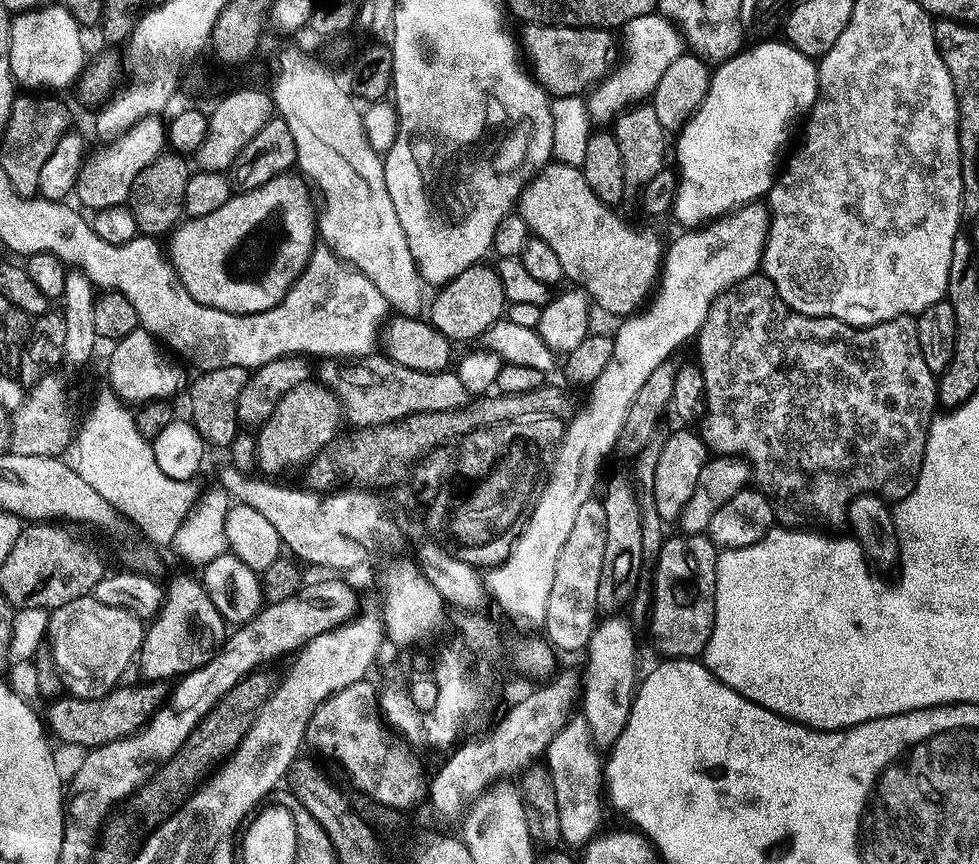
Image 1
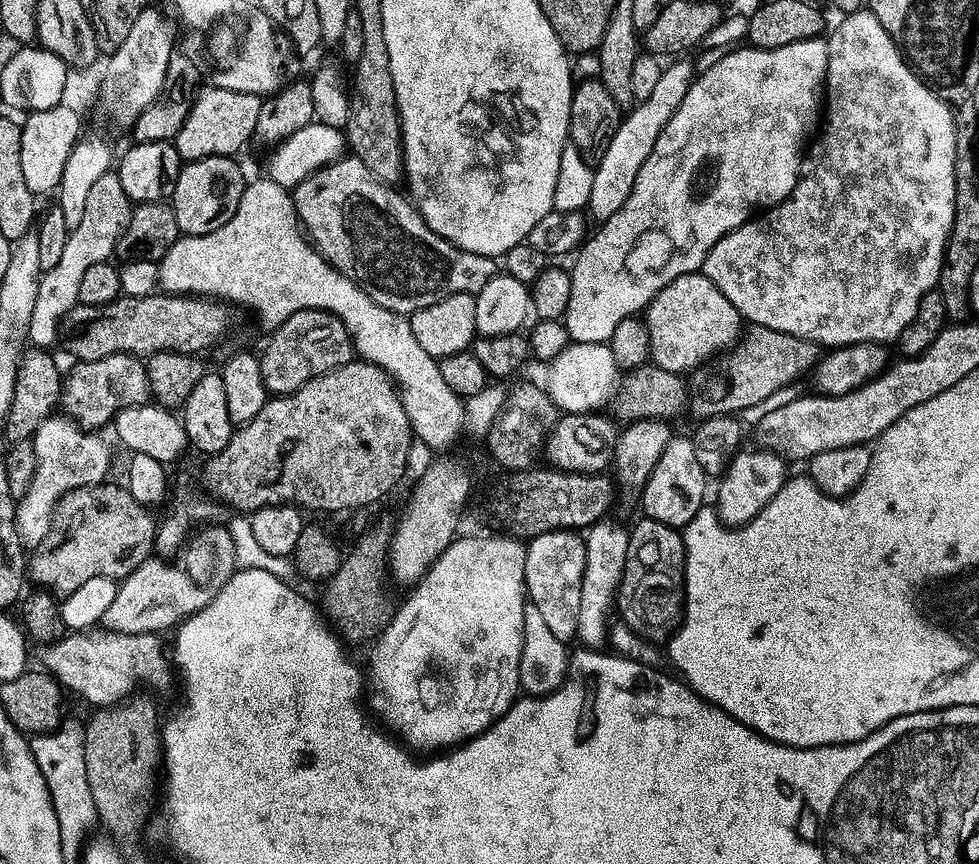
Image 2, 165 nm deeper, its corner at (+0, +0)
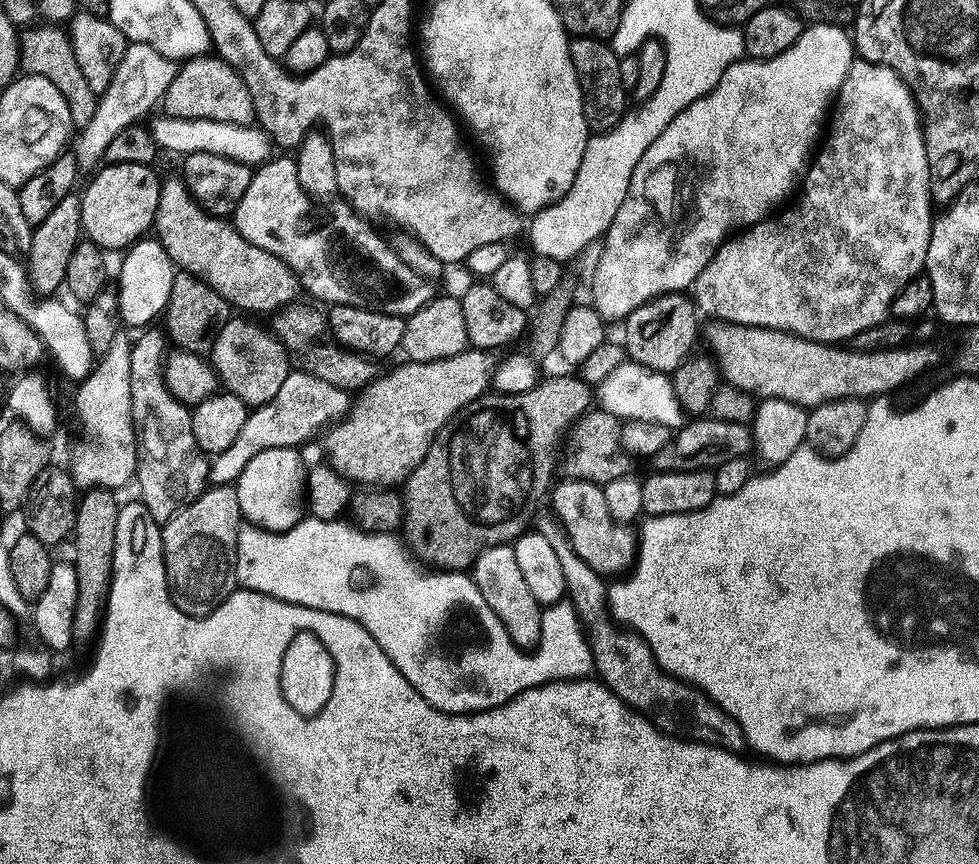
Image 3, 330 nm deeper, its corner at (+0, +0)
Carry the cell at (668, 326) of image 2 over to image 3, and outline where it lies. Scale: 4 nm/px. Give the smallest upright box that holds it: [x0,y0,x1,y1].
[706,322,940,410]

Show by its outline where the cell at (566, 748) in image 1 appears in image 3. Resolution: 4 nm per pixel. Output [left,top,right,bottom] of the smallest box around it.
[472,545,542,650]

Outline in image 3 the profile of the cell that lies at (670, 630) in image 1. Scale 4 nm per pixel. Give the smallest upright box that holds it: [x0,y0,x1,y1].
[551,480,638,578]

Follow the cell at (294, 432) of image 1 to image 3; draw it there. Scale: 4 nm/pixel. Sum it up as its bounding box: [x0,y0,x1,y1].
[327,350,498,489]

